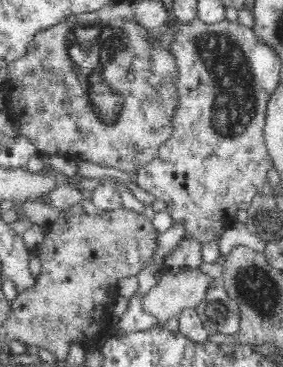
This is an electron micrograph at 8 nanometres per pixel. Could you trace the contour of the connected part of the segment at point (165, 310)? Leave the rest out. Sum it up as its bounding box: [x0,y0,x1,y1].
[143,268,218,325]

